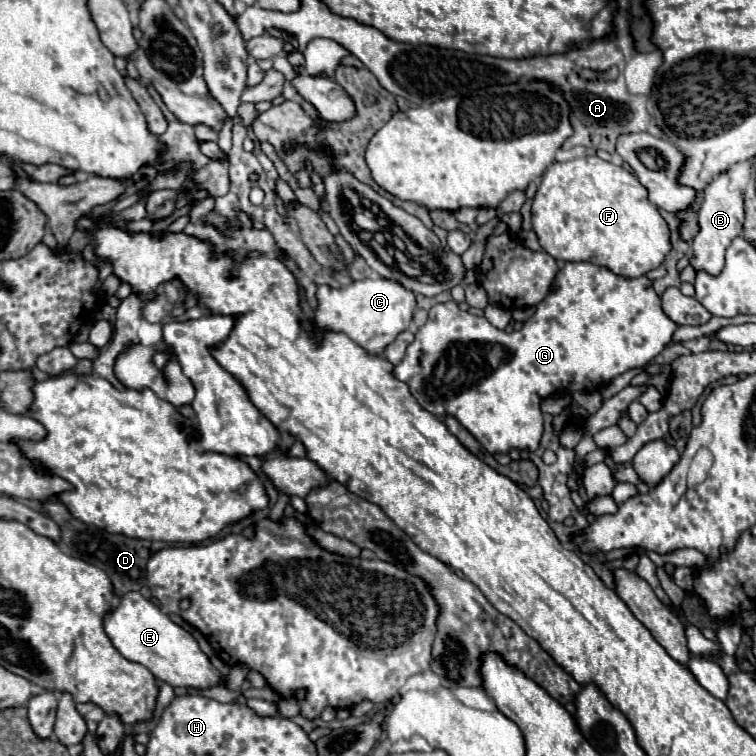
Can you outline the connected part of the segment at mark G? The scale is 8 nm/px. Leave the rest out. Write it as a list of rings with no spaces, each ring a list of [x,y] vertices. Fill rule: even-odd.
[[[564,263],[552,283],[552,289],[548,291],[548,295],[538,303],[538,309],[536,309],[536,315],[532,315],[520,331],[512,331],[512,333],[506,333],[506,331],[500,331],[496,329],[486,317],[476,317],[468,311],[462,311],[458,307],[458,303],[454,301],[448,301],[448,303],[440,303],[440,305],[434,305],[430,309],[430,317],[428,321],[418,329],[416,333],[416,339],[408,345],[406,349],[406,355],[404,359],[394,365],[394,371],[392,375],[400,381],[404,381],[408,387],[410,387],[410,393],[414,395],[414,399],[420,403],[422,409],[426,409],[428,413],[432,413],[434,417],[438,419],[444,419],[444,417],[454,417],[458,419],[466,429],[468,433],[474,435],[474,439],[492,455],[496,453],[510,453],[512,449],[518,449],[518,451],[536,451],[540,447],[540,439],[542,439],[542,431],[544,431],[544,419],[542,419],[542,411],[540,411],[540,401],[550,397],[554,391],[560,391],[560,389],[570,389],[570,387],[576,387],[578,391],[598,391],[600,387],[608,385],[614,377],[622,375],[624,371],[632,369],[632,367],[644,367],[648,365],[672,339],[672,333],[676,329],[676,323],[670,321],[662,307],[660,307],[660,297],[656,295],[654,287],[652,287],[652,281],[648,277],[636,277],[636,279],[628,279],[628,277],[620,277],[620,275],[614,275],[612,271],[604,269],[604,267],[598,267],[598,265],[592,265],[592,263]]]

